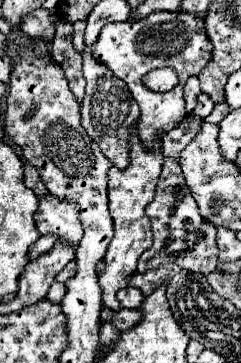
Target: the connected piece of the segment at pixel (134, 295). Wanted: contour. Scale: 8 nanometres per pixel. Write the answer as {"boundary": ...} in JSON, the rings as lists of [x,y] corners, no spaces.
{"boundary":[[[123,288],[119,290],[119,302],[123,308],[139,308],[143,304],[143,294],[139,288]]]}

